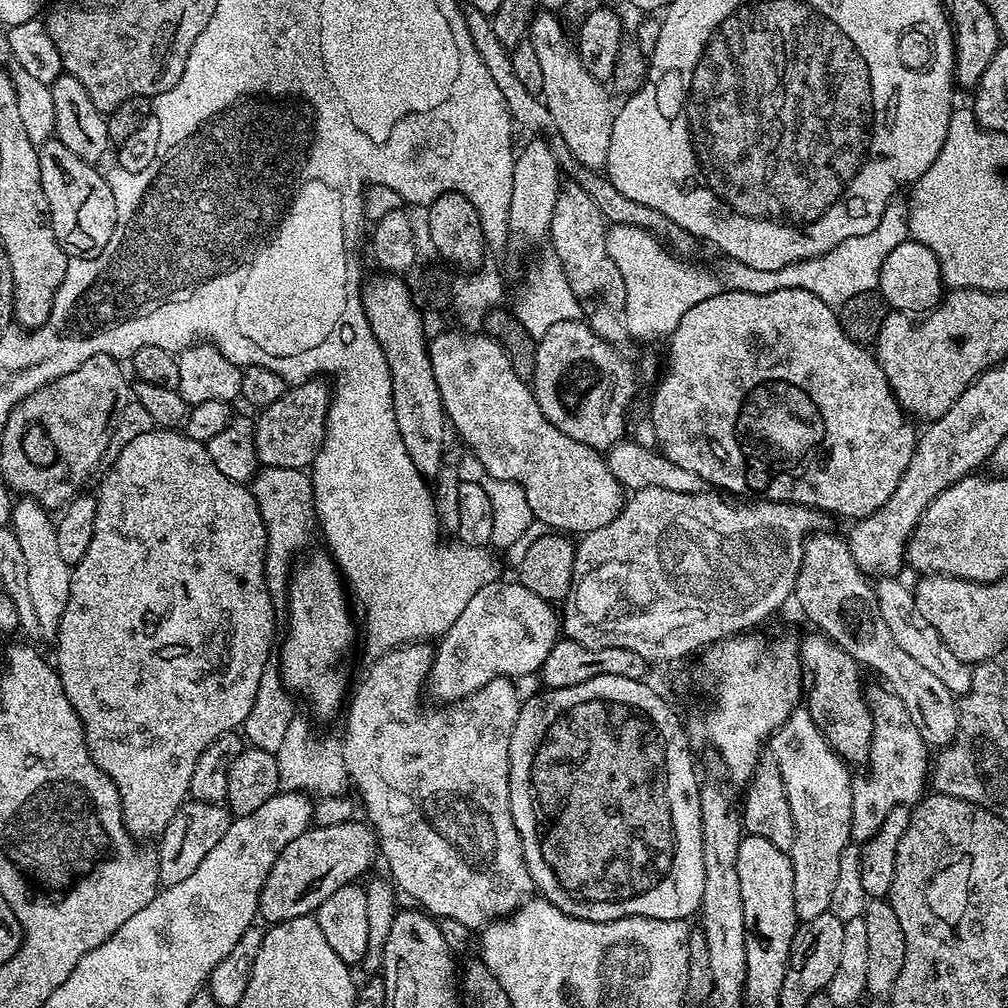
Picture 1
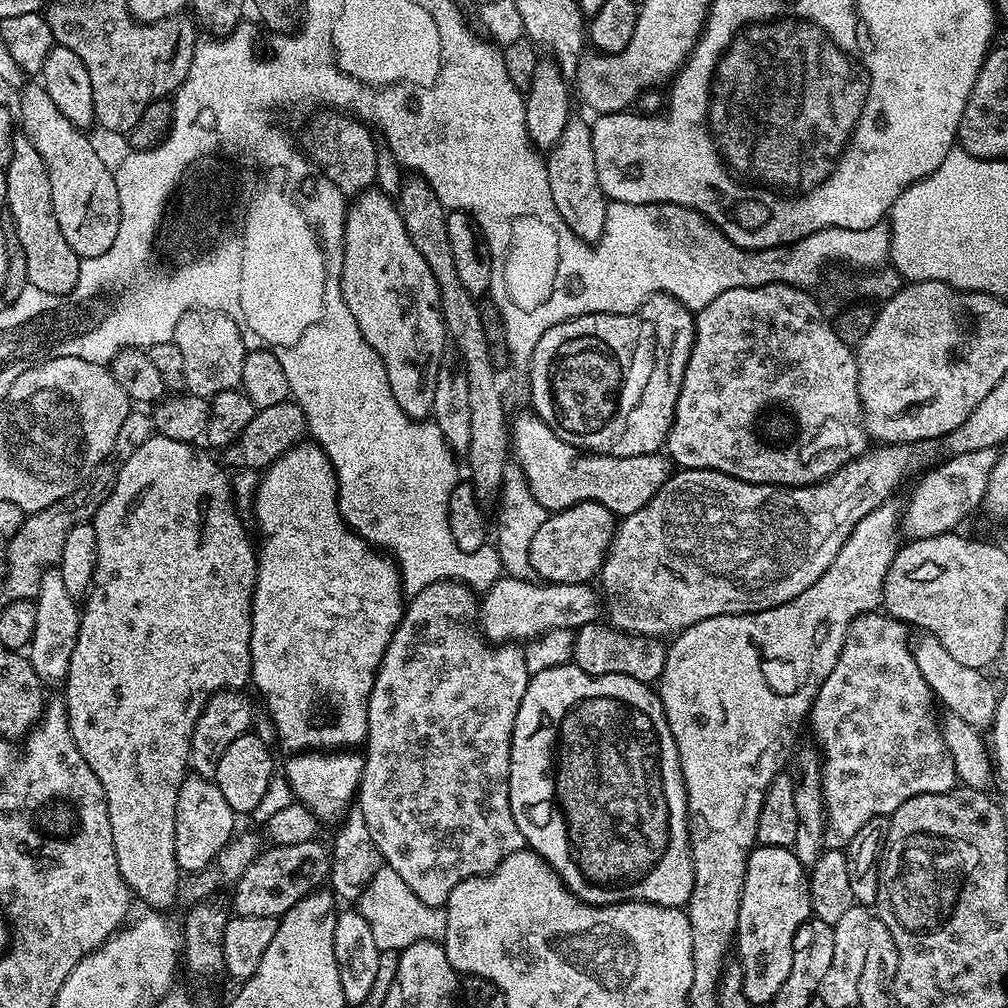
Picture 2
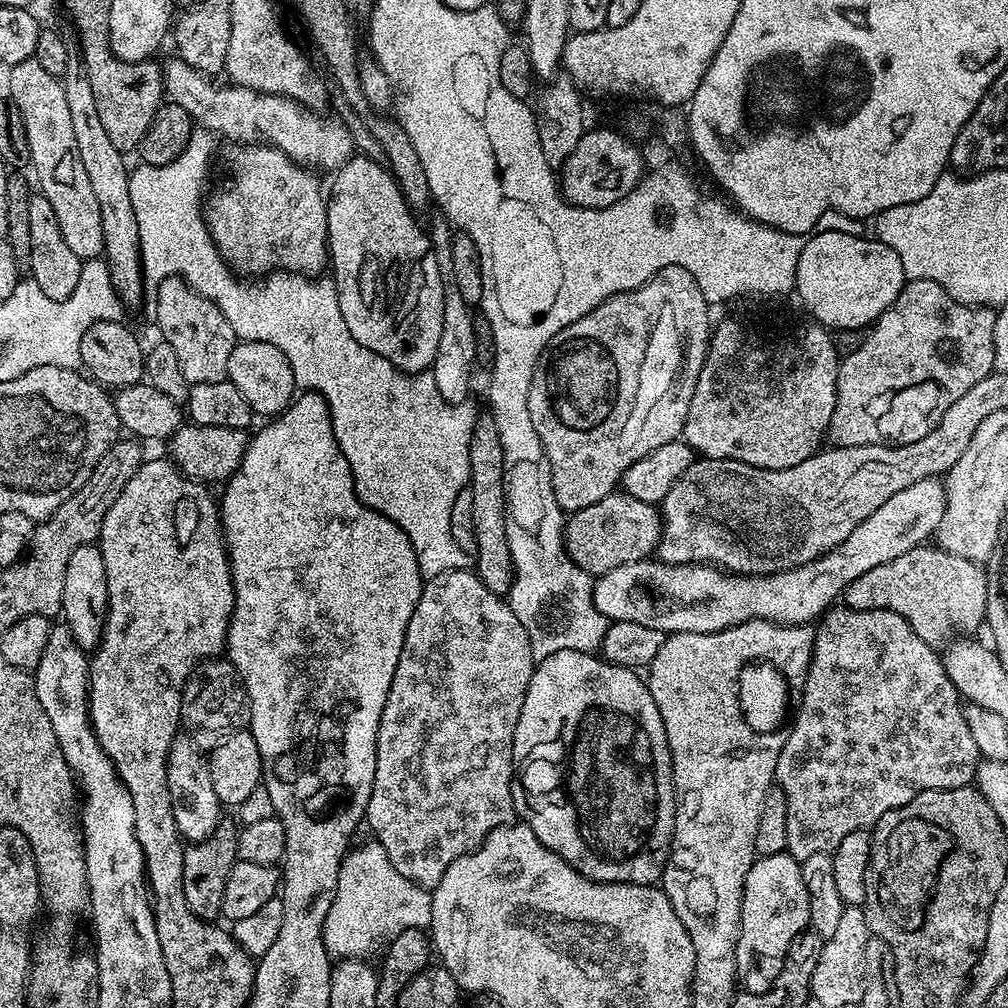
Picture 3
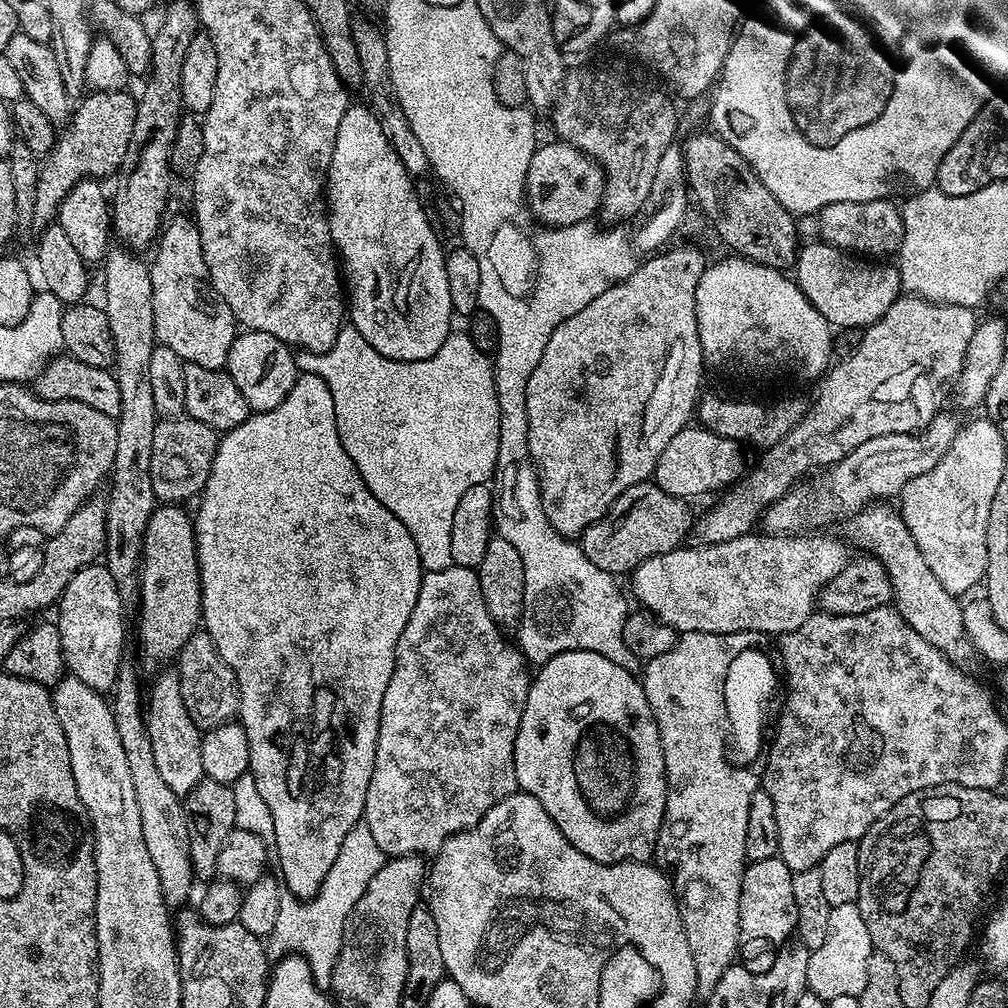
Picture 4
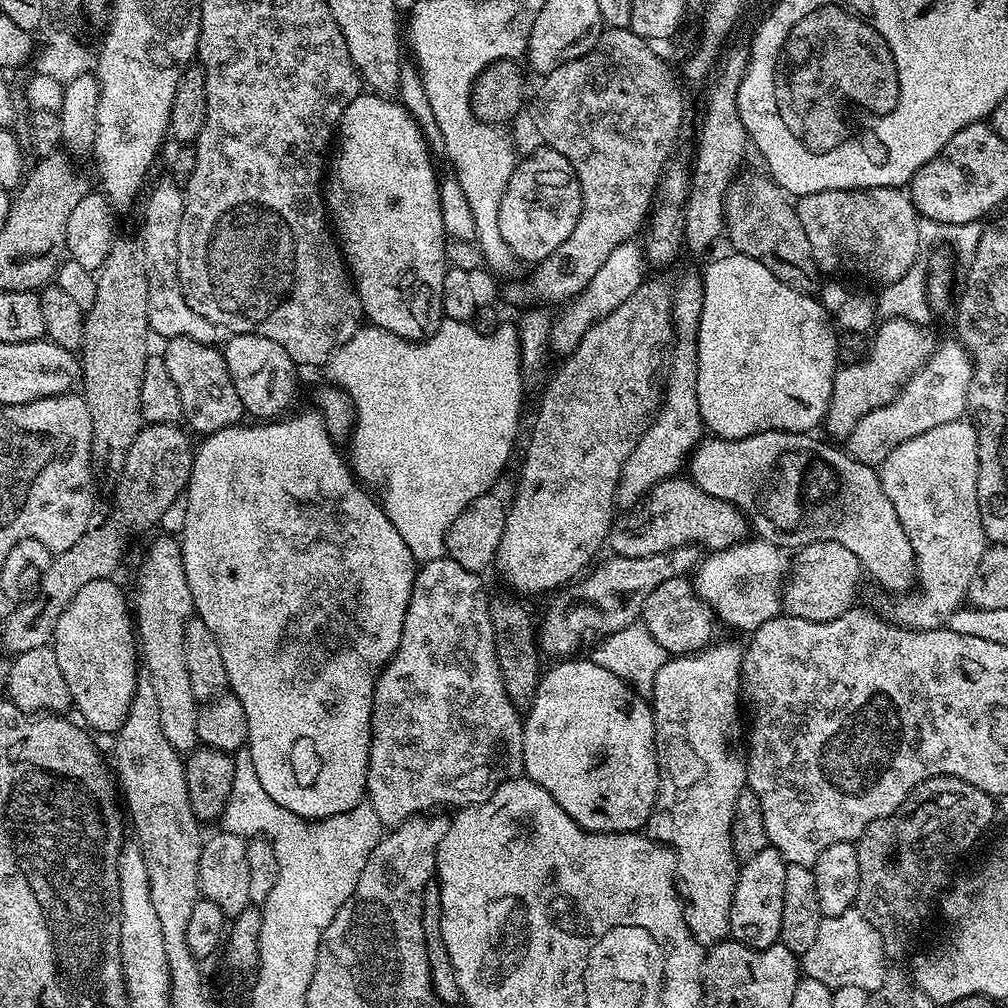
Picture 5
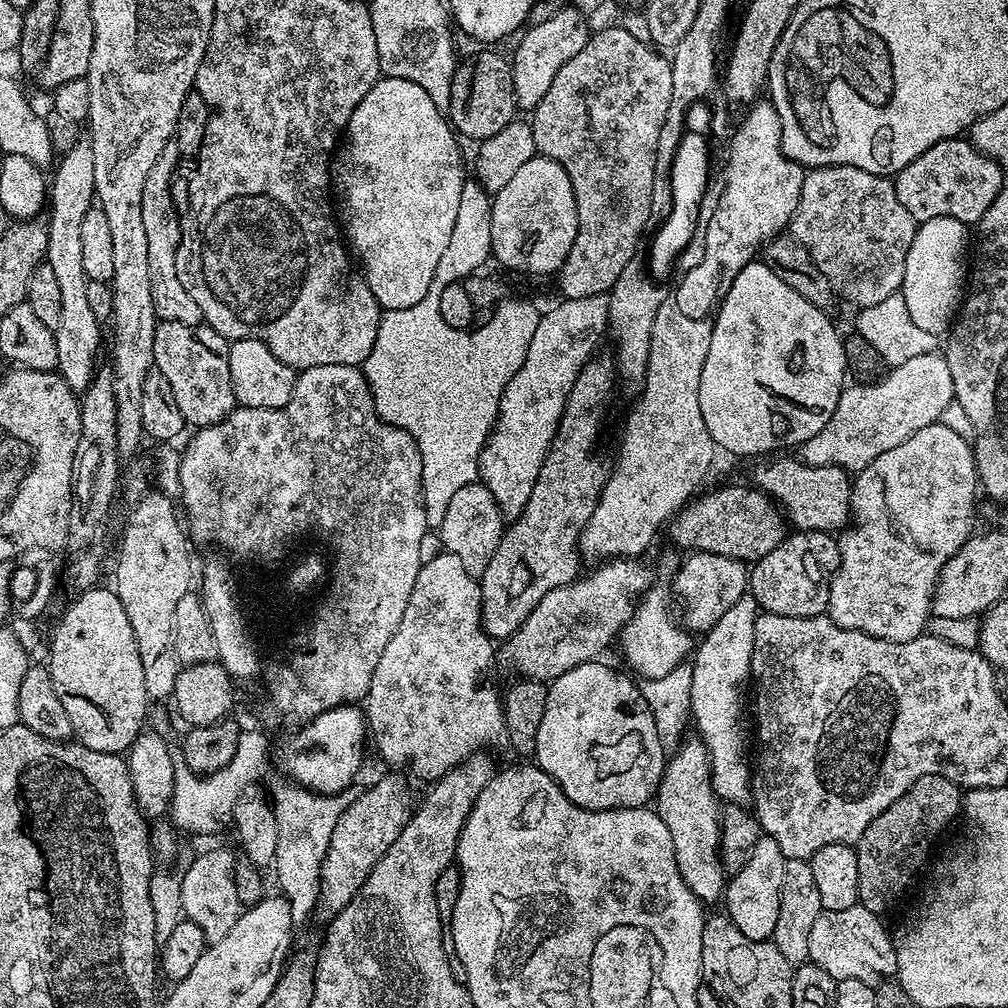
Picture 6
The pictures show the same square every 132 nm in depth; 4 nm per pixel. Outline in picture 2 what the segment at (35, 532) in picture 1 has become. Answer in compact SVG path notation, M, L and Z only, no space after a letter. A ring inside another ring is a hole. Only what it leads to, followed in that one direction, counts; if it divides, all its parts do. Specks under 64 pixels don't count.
M59 567L44 569L44 577L38 586L38 594L34 597L38 619L34 625L34 638L26 649L28 661L34 666L38 678L48 686L55 682L63 682L70 670L70 654L74 654L74 642L78 638L81 609L77 597L66 590L66 582L62 582Z

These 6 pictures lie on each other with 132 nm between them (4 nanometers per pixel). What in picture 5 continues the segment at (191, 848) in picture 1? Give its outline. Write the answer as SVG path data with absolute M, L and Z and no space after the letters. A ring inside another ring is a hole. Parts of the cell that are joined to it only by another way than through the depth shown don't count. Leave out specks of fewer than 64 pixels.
M175 535L160 536L149 546L140 564L136 600L134 596L134 627L143 671L150 678L158 697L162 734L166 734L166 742L170 742L170 746L181 754L193 751L198 744L198 701L190 686L190 670L186 670L184 657L186 622L193 616L192 595L182 566L180 541Z

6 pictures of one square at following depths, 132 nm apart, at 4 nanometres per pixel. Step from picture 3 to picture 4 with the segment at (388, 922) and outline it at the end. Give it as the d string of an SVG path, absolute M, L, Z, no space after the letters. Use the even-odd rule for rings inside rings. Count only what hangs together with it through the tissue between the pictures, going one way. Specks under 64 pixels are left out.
M363 822L356 824L354 830L350 830L343 839L342 850L338 852L338 858L331 866L330 873L326 874L320 892L312 901L300 900L291 892L281 893L277 921L265 943L269 959L275 962L284 956L303 956L311 968L315 984L322 989L329 989L348 918L358 899L366 892L374 874L384 865L385 859L370 828Z

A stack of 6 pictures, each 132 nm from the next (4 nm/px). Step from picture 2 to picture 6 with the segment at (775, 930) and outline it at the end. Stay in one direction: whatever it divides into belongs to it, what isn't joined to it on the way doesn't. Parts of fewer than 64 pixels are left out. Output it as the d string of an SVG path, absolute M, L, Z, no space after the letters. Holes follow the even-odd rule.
M761 835L750 859L738 874L734 874L727 881L722 897L723 911L729 920L746 934L751 940L771 941L774 925L778 922L778 898L782 898L782 870L784 869L784 855L774 838Z

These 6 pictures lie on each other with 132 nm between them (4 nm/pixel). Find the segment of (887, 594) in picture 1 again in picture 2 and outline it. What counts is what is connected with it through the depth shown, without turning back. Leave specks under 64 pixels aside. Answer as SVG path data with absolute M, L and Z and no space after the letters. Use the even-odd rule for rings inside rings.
M927 634L919 638L921 640L915 641L912 649L912 657L914 662L918 662L918 670L922 670L922 678L926 678L933 697L939 703L941 700L948 712L953 712L972 728L987 729L994 718L998 689L984 677L985 673L981 669L962 666L962 662L955 660L938 638Z

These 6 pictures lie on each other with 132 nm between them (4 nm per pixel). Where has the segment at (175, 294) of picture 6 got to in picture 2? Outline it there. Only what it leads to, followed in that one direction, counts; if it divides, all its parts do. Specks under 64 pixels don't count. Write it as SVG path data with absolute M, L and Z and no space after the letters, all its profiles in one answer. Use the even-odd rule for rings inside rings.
M203 310L184 312L182 318L178 318L172 339L178 350L182 350L182 363L186 369L184 388L191 395L211 398L222 390L240 388L246 349L238 326L229 316Z

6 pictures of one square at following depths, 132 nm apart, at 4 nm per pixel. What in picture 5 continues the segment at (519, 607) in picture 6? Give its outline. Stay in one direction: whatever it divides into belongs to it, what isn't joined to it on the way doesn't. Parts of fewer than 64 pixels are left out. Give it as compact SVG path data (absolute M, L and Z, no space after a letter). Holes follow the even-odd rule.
M652 278L645 279L644 283L638 286L638 290L634 290L634 294L630 294L630 298L626 298L626 302L622 302L622 306L618 306L618 310L606 314L597 324L590 326L590 330L586 330L580 345L561 359L564 361L557 366L556 373L549 378L548 385L545 386L544 393L540 396L540 409L537 410L536 421L532 424L532 441L529 442L528 449L524 452L524 473L521 474L520 481L516 484L516 497L512 500L513 508L511 504L511 507L507 509L506 526L502 530L502 542L498 546L496 555L495 567L500 568L505 582L513 588L509 588L513 593L519 594L521 597L536 596L539 592L553 591L552 593L555 593L560 590L555 590L555 588L562 587L567 580L575 581L601 555L601 553L599 554L600 547L602 549L605 547L608 533L612 530L614 517L618 512L616 491L620 485L620 475L624 470L624 463L630 458L634 446L638 446L642 434L648 429L650 418L656 415L660 407L662 369L666 364L666 353L671 349L674 339L672 331L673 291L671 283L667 284L664 280L652 280Z

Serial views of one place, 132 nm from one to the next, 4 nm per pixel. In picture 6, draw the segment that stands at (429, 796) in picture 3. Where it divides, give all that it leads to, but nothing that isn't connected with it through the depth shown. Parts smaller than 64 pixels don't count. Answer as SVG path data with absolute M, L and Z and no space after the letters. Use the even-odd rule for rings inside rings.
M440 550L437 556L432 556L421 563L418 570L418 578L414 578L414 586L410 590L410 602L406 602L406 614L402 614L402 622L398 622L398 630L394 630L394 638L386 642L382 650L382 658L378 658L378 666L374 666L374 678L370 678L370 690L362 701L362 711L366 721L370 740L376 743L376 752L388 764L393 764L393 769L409 768L420 780L435 782L441 780L446 773L454 770L463 760L469 760L475 752L483 752L485 749L493 750L499 744L503 745L506 740L506 722L504 721L504 706L501 693L495 692L490 685L484 681L484 675L494 660L494 641L484 630L480 622L480 611L482 610L482 594L480 593L480 581L471 576L462 566L461 560L454 554Z

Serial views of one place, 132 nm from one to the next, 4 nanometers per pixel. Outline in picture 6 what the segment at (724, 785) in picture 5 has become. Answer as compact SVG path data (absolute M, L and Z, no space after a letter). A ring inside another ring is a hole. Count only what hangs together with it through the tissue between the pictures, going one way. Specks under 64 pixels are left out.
M685 738L681 740L675 750L667 757L664 773L660 784L656 787L654 797L654 810L666 822L670 830L670 838L674 842L674 858L678 862L678 870L686 882L686 886L705 905L719 901L723 897L726 887L726 873L720 864L720 809L721 801L718 799L712 785L712 771L710 758L703 742L698 738Z

